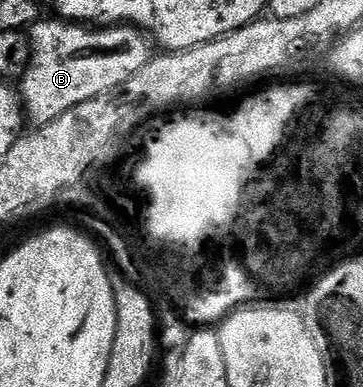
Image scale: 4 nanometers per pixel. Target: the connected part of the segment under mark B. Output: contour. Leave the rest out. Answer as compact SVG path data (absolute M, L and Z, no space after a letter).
M43 17L38 20L38 22L31 25L28 28L28 36L30 39L30 64L20 76L20 98L22 100L22 106L24 108L25 114L30 115L39 124L46 124L52 122L52 120L60 117L66 111L72 111L74 107L80 105L82 102L86 102L89 99L94 99L100 93L108 93L112 89L116 89L124 81L128 81L128 77L132 77L136 73L140 73L140 69L144 69L144 65L149 63L152 58L152 52L150 52L150 43L152 47L152 39L147 32L143 31L140 27L135 27L133 25L83 25L81 23L76 23L73 21L67 21L61 17L53 17L54 19L49 19L49 17Z

